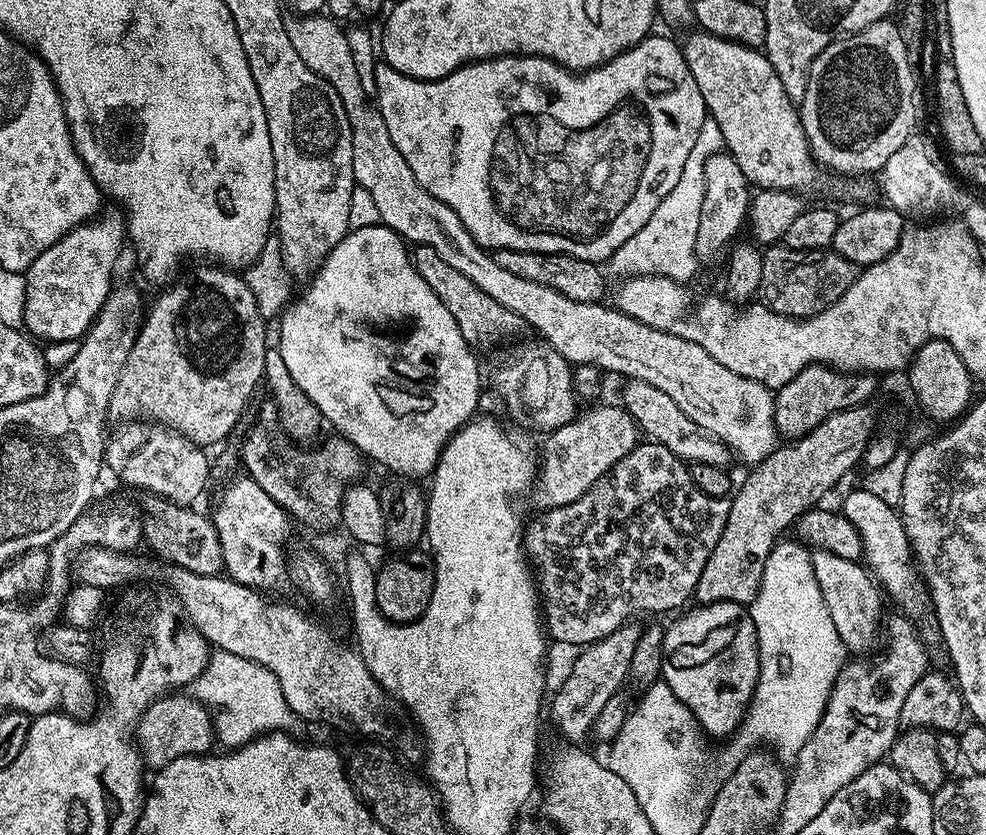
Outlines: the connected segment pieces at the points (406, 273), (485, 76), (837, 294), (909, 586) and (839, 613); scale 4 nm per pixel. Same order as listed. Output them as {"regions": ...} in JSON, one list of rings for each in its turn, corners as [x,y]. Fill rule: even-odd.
{"regions":[[[[384,224],[351,229],[316,269],[315,280],[316,284],[310,285],[304,296],[297,295],[294,302],[288,304],[278,320],[278,347],[290,377],[297,383],[298,389],[317,407],[323,419],[328,424],[332,423],[336,427],[335,431],[352,443],[363,457],[369,461],[377,460],[382,467],[392,471],[389,473],[402,478],[421,478],[420,476],[424,475],[427,477],[435,469],[441,450],[448,445],[448,439],[477,415],[476,407],[480,404],[480,364],[476,361],[477,353],[468,347],[466,338],[462,338],[462,330],[458,330],[454,314],[450,314],[450,310],[442,306],[442,298],[438,298],[438,294],[434,294],[434,290],[426,286],[426,278],[418,274],[415,264],[412,263],[409,245],[397,232]]],[[[650,34],[630,50],[618,53],[615,58],[606,61],[598,68],[590,68],[581,72],[571,68],[563,68],[563,66],[548,60],[545,56],[517,54],[514,56],[495,56],[493,60],[477,60],[471,64],[465,64],[463,68],[454,70],[449,76],[443,76],[440,80],[415,80],[413,76],[402,74],[391,68],[389,64],[380,62],[376,66],[374,103],[382,114],[382,122],[386,122],[386,130],[390,130],[390,139],[394,142],[394,146],[398,146],[398,154],[402,154],[402,158],[406,158],[406,166],[410,166],[410,170],[414,170],[414,178],[418,178],[420,185],[430,194],[434,194],[434,198],[438,198],[438,202],[450,206],[450,210],[454,210],[454,214],[458,214],[458,218],[462,218],[462,226],[466,226],[466,230],[470,230],[470,234],[480,243],[481,248],[485,250],[509,248],[510,250],[530,250],[531,252],[560,252],[563,256],[573,256],[593,262],[608,262],[611,261],[612,256],[618,250],[618,246],[622,246],[622,242],[634,238],[634,234],[638,234],[638,230],[642,230],[642,226],[646,226],[650,214],[654,214],[654,210],[658,210],[658,202],[662,202],[662,198],[666,198],[666,194],[670,194],[670,190],[674,190],[674,185],[678,183],[678,178],[682,174],[682,166],[686,166],[686,157],[690,155],[690,150],[694,147],[694,142],[698,138],[698,130],[702,130],[702,122],[706,118],[702,90],[698,90],[698,82],[694,82],[694,74],[690,74],[690,66],[684,57],[683,47],[677,41],[675,44],[674,41],[667,40],[664,36],[656,35]]],[[[768,246],[763,253],[762,300],[773,312],[783,316],[807,318],[826,310],[850,290],[858,275],[857,265],[831,250],[799,252],[787,246]]],[[[864,488],[846,493],[838,508],[846,518],[850,518],[850,522],[854,522],[854,528],[858,530],[864,546],[863,563],[870,569],[879,587],[898,600],[914,599],[920,580],[914,569],[912,544],[908,541],[904,520],[899,511],[893,505],[887,504],[879,491],[867,492]]],[[[816,550],[812,552],[814,578],[818,578],[818,590],[822,590],[822,602],[830,610],[834,630],[842,638],[845,649],[864,648],[872,638],[872,624],[880,618],[881,589],[863,563],[850,558],[838,558],[838,554]]]]}

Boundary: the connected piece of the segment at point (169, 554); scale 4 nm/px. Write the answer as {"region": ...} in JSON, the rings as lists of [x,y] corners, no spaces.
{"region":[[[148,494],[143,498],[143,543],[149,544],[161,561],[185,567],[198,575],[218,576],[224,572],[222,546],[218,542],[216,527],[205,513],[203,516],[195,512],[195,507],[184,507],[162,496]]]}

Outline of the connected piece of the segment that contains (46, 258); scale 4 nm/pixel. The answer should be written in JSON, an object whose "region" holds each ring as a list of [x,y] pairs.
{"region":[[[123,211],[97,215],[66,232],[24,273],[26,310],[24,328],[29,337],[43,342],[79,341],[95,322],[108,293],[114,287],[112,271],[126,245],[126,216]]]}

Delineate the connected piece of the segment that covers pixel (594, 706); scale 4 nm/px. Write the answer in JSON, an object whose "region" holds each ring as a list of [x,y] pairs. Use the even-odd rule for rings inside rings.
{"region":[[[624,625],[602,640],[587,645],[560,684],[560,692],[552,696],[552,720],[556,728],[568,740],[580,740],[593,731],[602,706],[614,693],[621,691],[623,682],[629,679],[629,666],[636,645],[636,632]]]}

